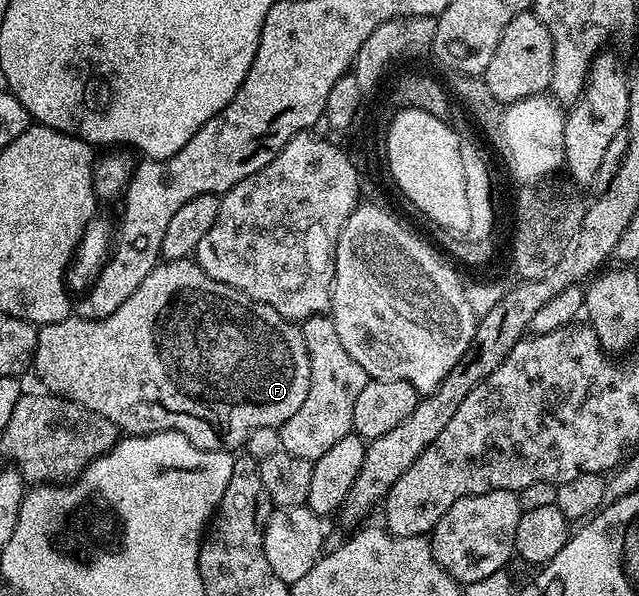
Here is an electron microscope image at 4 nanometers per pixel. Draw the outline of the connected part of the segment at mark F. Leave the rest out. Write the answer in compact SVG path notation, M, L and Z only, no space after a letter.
M190 258L157 264L152 274L148 274L148 278L144 278L144 282L136 286L136 294L132 294L132 298L122 303L113 314L108 314L108 318L85 320L80 315L72 314L67 320L41 325L38 328L38 345L34 351L32 368L33 371L38 371L43 384L41 387L47 393L60 396L63 400L71 400L74 404L83 404L96 414L104 414L104 418L108 418L108 422L116 422L123 433L147 436L153 432L179 432L184 434L184 438L188 438L188 442L192 442L192 446L228 453L233 453L234 448L241 449L249 435L258 427L278 428L288 422L288 418L292 418L292 414L300 410L310 385L310 359L304 346L301 327L295 321L285 320L283 316L276 314L272 306L256 302L238 289L220 283Z

